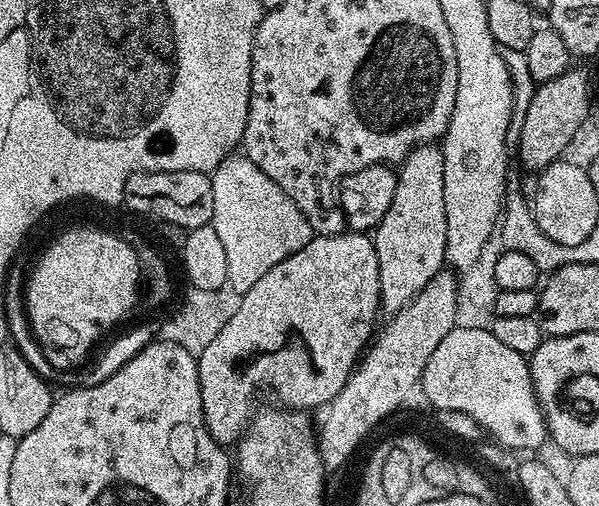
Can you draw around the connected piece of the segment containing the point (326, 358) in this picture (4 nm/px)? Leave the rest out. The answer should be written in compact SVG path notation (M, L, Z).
M345 231L333 237L313 236L312 240L306 243L301 250L295 251L286 259L282 259L277 266L271 267L262 279L255 283L250 290L242 295L241 303L238 304L238 311L230 316L225 325L217 331L217 335L211 340L210 345L198 356L196 366L198 367L198 383L202 393L202 415L204 425L208 428L208 434L219 443L228 447L239 442L249 420L250 410L253 408L252 396L259 389L272 389L272 393L277 397L277 402L291 407L296 411L313 411L319 407L327 406L329 402L342 391L345 383L350 379L353 370L361 360L366 346L373 340L376 325L376 313L381 312L380 307L380 280L378 279L378 255L372 242L372 237L364 231Z

